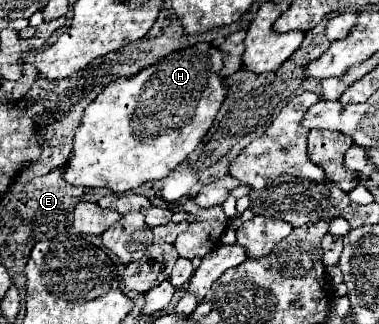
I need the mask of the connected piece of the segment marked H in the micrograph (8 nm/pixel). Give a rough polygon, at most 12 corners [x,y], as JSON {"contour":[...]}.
{"contour":[[211,43],[109,83],[65,179],[123,193],[167,177],[227,95]]}

